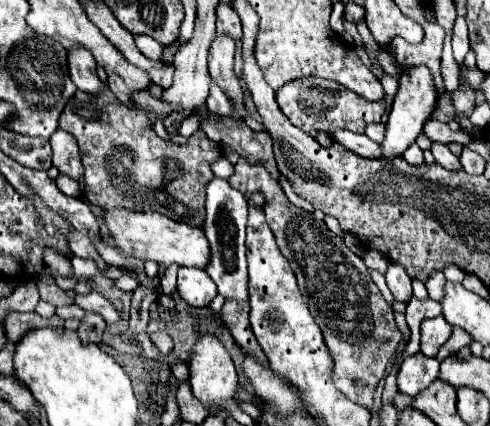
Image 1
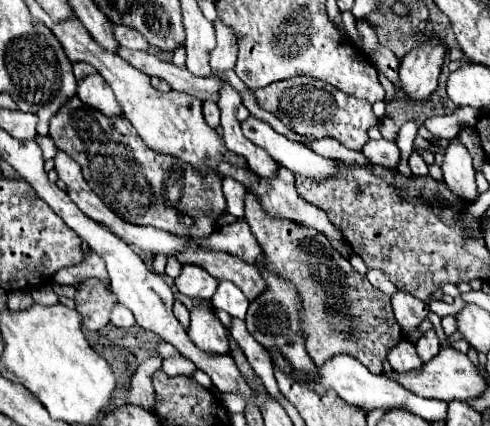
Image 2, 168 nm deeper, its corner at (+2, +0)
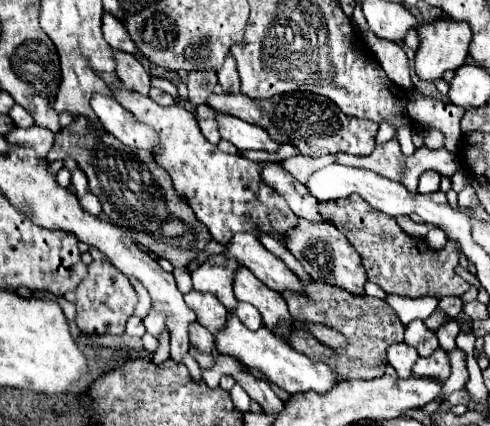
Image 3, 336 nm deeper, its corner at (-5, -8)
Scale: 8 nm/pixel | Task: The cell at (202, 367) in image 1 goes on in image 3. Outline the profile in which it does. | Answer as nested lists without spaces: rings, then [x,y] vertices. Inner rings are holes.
[[[190,290],[184,300],[194,312],[198,312],[200,324],[210,332],[216,332],[220,326],[224,326],[228,310],[224,308],[224,304],[220,304],[220,300],[214,294]]]

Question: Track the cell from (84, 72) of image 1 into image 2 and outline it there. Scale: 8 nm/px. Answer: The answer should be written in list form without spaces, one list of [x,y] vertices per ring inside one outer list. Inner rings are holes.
[[[89,74],[77,84],[77,96],[83,104],[91,104],[93,108],[105,112],[105,116],[121,116],[121,108],[113,96],[113,90],[97,74]]]

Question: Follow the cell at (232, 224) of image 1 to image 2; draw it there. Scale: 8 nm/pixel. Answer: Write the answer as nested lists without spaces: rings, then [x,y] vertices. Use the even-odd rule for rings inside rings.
[[[221,280],[215,296],[211,298],[211,304],[215,308],[225,310],[227,314],[231,314],[235,318],[245,318],[245,312],[247,312],[247,306],[249,306],[249,298],[243,294],[241,288],[237,288],[237,284]]]

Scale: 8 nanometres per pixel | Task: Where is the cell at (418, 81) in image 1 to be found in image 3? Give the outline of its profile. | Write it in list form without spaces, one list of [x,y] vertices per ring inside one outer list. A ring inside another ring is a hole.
[[[444,18],[444,20],[436,20],[432,24],[422,24],[420,28],[416,28],[420,34],[420,50],[416,52],[416,74],[422,80],[438,80],[442,78],[444,70],[456,70],[458,66],[462,66],[466,62],[468,56],[468,44],[472,40],[472,32],[470,26],[466,22],[456,22],[452,18]]]

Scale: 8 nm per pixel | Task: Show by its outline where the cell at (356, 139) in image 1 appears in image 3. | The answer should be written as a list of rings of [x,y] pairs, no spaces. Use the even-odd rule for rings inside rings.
[[[426,146],[418,148],[410,158],[406,158],[406,168],[404,168],[404,186],[410,192],[416,192],[418,178],[424,170],[436,170],[442,176],[450,178],[458,170],[458,162],[456,156],[446,148],[438,150],[428,150]]]

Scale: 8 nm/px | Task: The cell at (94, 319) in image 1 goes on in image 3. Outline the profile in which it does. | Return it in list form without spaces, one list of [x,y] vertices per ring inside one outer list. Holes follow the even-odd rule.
[[[94,260],[88,266],[86,278],[76,288],[76,326],[84,334],[122,334],[128,318],[134,314],[134,306],[138,304],[138,294],[132,288],[130,280],[116,270],[108,260]]]

